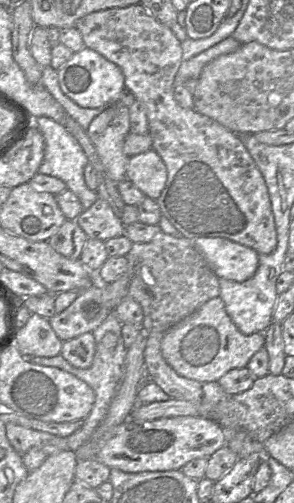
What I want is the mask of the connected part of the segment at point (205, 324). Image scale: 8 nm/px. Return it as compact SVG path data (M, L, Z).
M218 296L172 326L163 336L161 352L164 360L180 376L201 382L214 382L233 368L246 367L252 356L264 346L265 334L242 334L228 316L224 302Z

